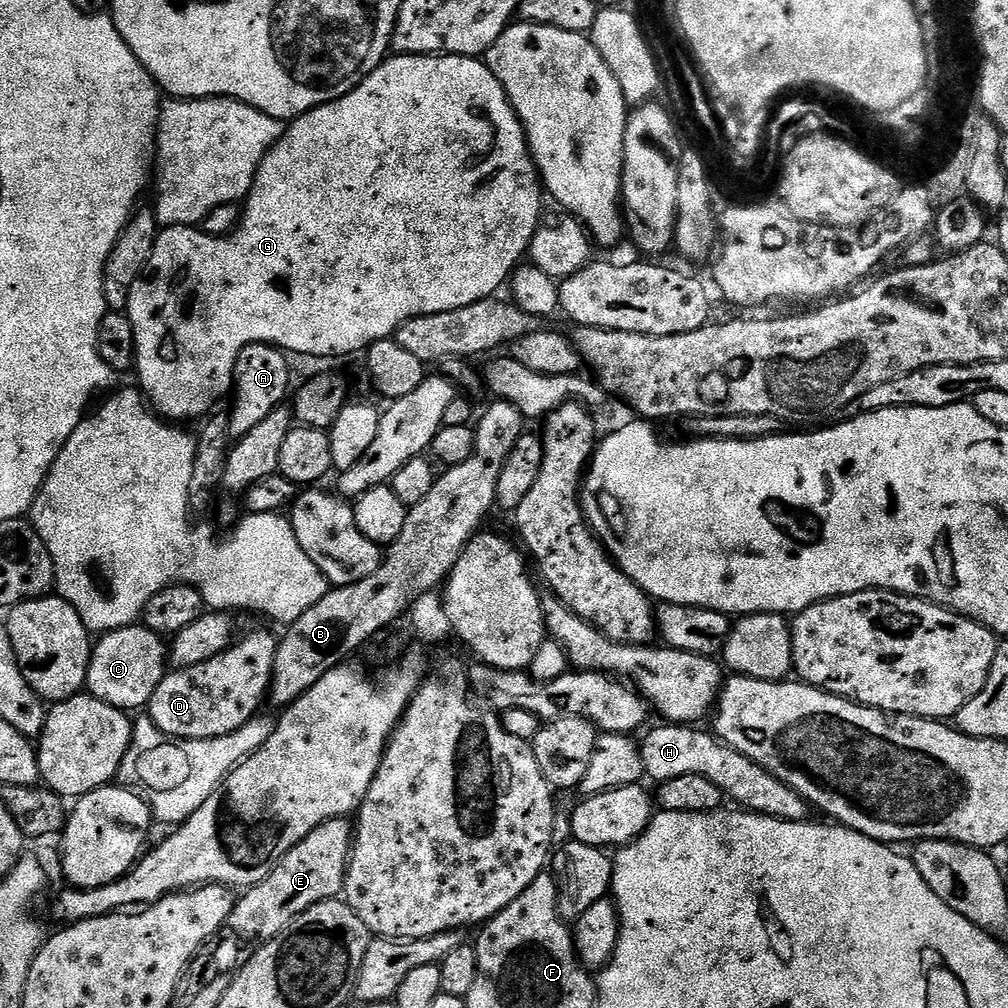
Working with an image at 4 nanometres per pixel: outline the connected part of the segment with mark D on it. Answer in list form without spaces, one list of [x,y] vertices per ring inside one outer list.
[[[252,632],[235,641],[231,648],[193,668],[169,671],[158,686],[146,712],[167,736],[183,740],[209,740],[228,736],[234,730],[246,726],[261,711],[260,703],[266,700],[272,686],[272,671],[278,640],[268,632]]]

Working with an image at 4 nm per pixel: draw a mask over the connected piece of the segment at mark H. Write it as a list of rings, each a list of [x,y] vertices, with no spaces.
[[[661,723],[661,728],[656,728],[645,740],[642,740],[641,752],[643,754],[644,771],[647,779],[655,782],[663,782],[670,778],[682,778],[682,774],[702,774],[702,778],[707,778],[718,786],[718,790],[723,792],[729,801],[733,800],[733,805],[749,812],[758,812],[762,816],[775,816],[778,820],[790,820],[793,822],[804,822],[809,819],[810,805],[803,800],[786,782],[782,782],[772,772],[767,772],[762,766],[758,766],[746,754],[734,750],[729,744],[724,743],[719,736],[711,731],[703,732],[703,727],[689,726],[686,724]]]

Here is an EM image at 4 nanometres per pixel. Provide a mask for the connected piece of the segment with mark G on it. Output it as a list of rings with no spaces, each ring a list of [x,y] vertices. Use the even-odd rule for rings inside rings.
[[[389,55],[357,88],[350,90],[350,94],[346,94],[334,102],[323,104],[306,114],[296,117],[285,127],[280,141],[268,151],[266,158],[262,158],[262,162],[258,166],[258,174],[254,178],[254,186],[248,191],[247,197],[243,201],[239,223],[228,235],[211,236],[210,233],[206,233],[196,226],[190,228],[174,226],[173,228],[163,229],[156,235],[154,254],[150,254],[150,262],[146,262],[144,272],[138,278],[138,282],[134,282],[134,290],[130,290],[130,302],[126,309],[128,321],[132,324],[134,373],[136,372],[137,378],[140,379],[140,384],[138,383],[139,391],[146,397],[147,403],[165,421],[184,422],[180,420],[196,419],[196,421],[199,421],[201,418],[207,417],[217,407],[215,404],[223,396],[225,399],[231,393],[234,366],[238,362],[238,354],[247,344],[270,344],[285,353],[293,354],[292,352],[297,352],[300,356],[348,356],[351,352],[363,353],[371,344],[376,344],[380,340],[395,337],[396,331],[410,318],[418,318],[426,314],[442,314],[446,310],[462,310],[462,306],[470,306],[479,300],[495,297],[499,293],[496,291],[503,284],[505,287],[509,283],[512,273],[516,271],[518,265],[525,259],[528,243],[534,238],[537,228],[542,223],[540,192],[542,196],[542,181],[540,173],[536,171],[536,161],[532,159],[532,154],[528,147],[528,137],[524,135],[524,127],[521,126],[520,119],[517,118],[516,111],[513,110],[512,103],[510,103],[508,95],[504,92],[504,87],[500,85],[498,78],[490,71],[483,59],[471,56]]]

